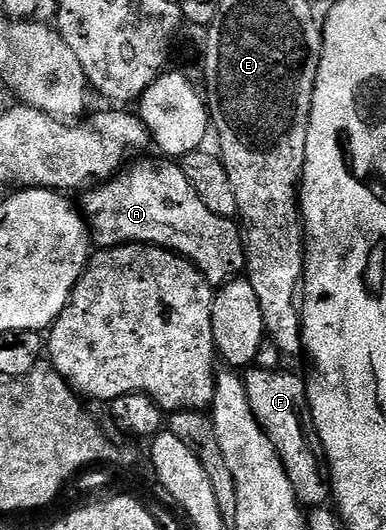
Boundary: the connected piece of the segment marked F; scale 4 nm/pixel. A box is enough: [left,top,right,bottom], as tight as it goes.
[243,368,331,508]

